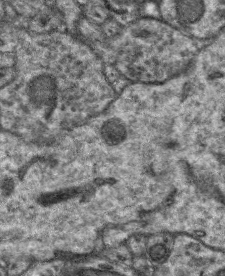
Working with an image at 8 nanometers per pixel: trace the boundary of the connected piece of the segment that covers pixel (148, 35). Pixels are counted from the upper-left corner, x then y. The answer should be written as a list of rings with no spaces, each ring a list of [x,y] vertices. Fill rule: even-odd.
[[[140,17],[113,37],[87,43],[104,64],[115,67],[130,82],[141,83],[162,83],[180,74],[199,51],[195,39],[161,19],[149,17]]]

